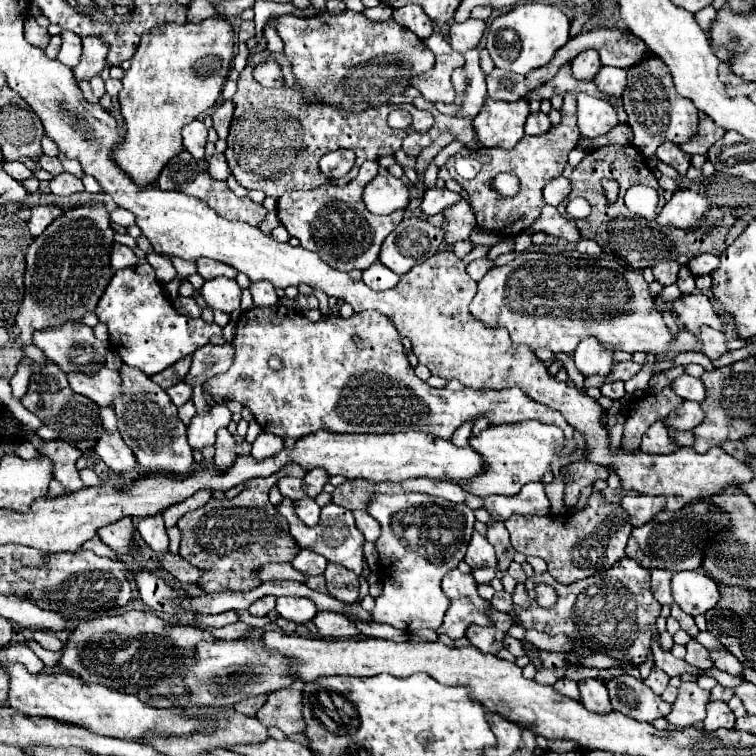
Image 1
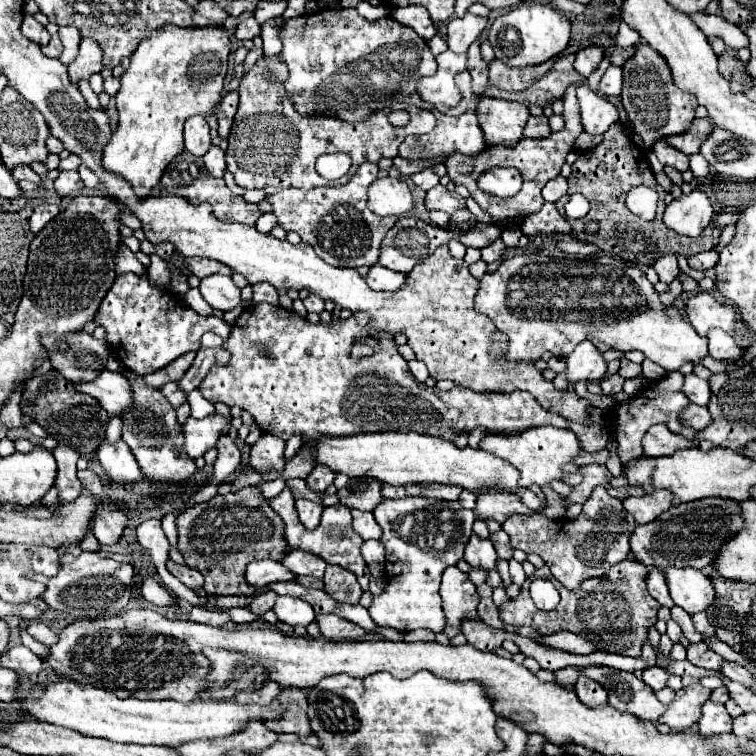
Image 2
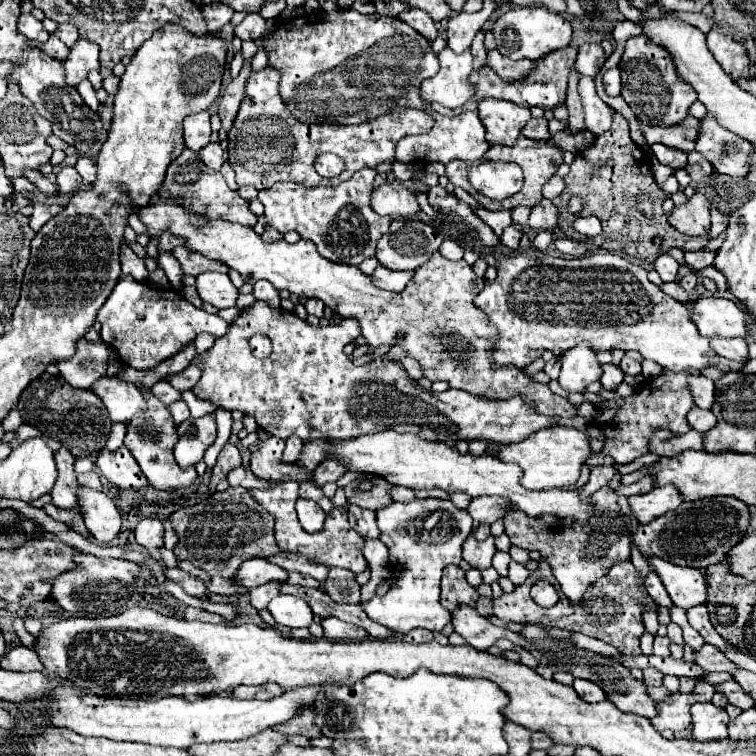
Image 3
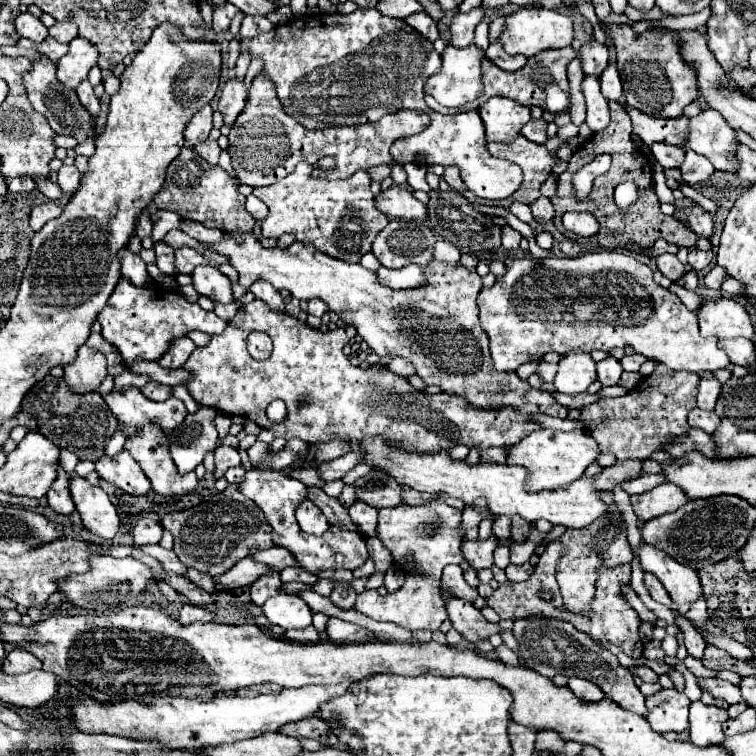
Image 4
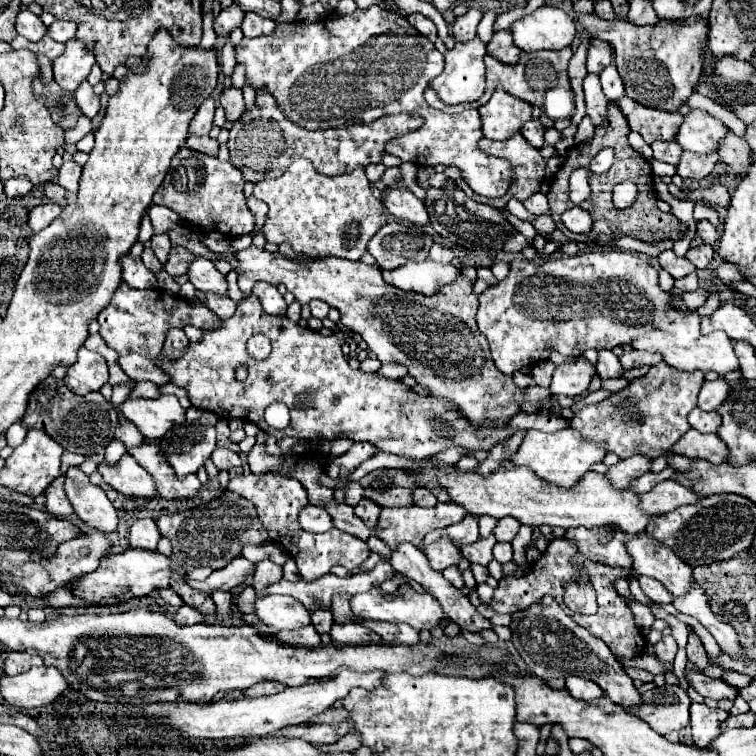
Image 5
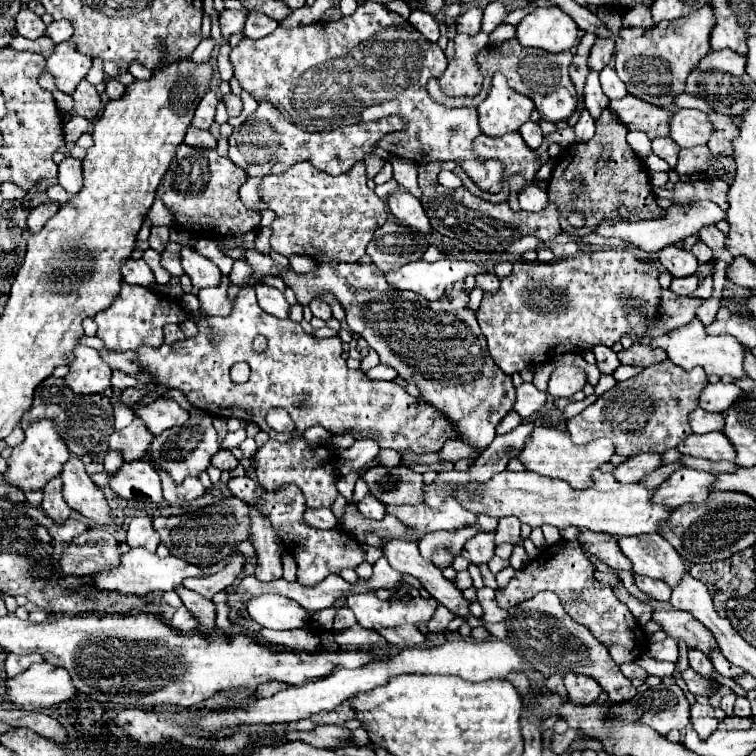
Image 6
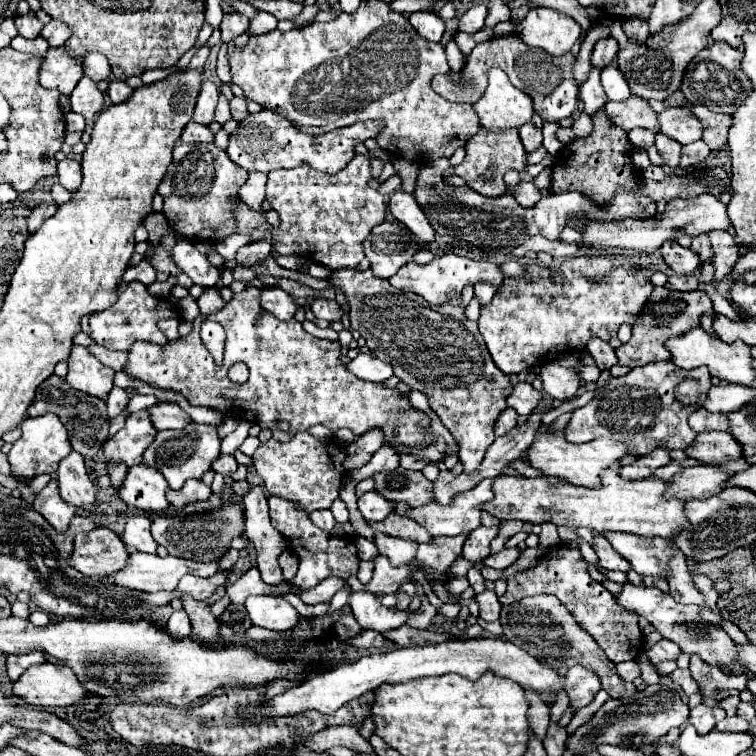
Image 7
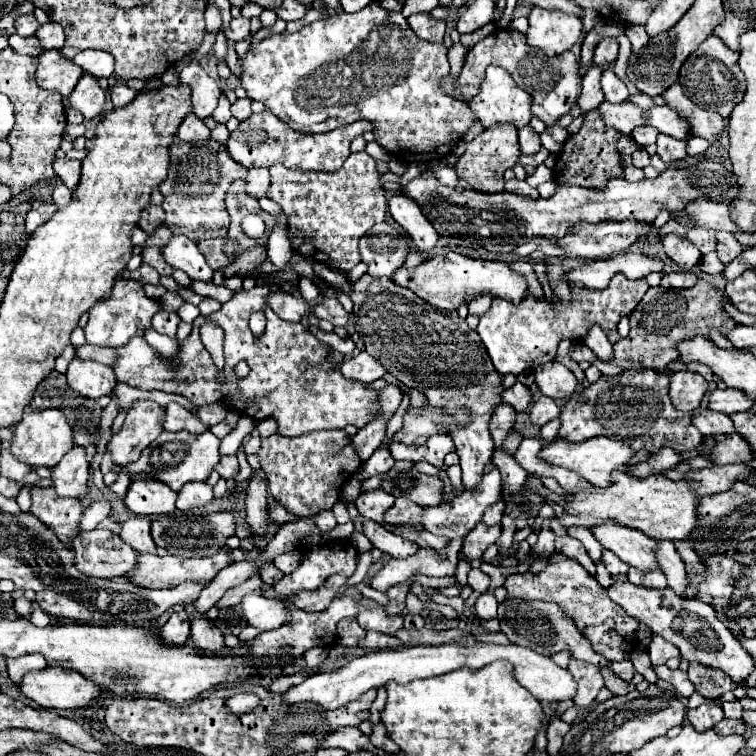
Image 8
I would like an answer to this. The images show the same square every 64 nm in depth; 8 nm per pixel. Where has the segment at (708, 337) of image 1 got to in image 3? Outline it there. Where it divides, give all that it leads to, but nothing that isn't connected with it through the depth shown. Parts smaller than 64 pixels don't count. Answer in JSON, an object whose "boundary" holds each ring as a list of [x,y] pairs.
{"boundary":[[[714,336],[710,342],[712,342],[712,348],[728,360],[736,360],[736,362],[750,360],[748,342],[744,338],[718,338],[718,336]]]}

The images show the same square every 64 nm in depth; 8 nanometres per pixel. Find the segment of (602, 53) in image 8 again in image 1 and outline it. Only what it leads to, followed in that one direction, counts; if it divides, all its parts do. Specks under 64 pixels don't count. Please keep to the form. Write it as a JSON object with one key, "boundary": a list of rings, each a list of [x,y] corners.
{"boundary":[[[584,50],[580,52],[574,60],[572,60],[572,74],[578,80],[592,80],[596,76],[596,72],[600,70],[600,56],[598,52],[592,50]]]}

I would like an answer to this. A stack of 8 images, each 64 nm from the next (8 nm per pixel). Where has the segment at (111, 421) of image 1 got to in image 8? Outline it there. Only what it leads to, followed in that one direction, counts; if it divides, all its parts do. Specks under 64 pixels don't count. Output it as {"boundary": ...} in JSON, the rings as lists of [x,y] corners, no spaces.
{"boundary":[[[120,472],[118,480],[110,486],[110,490],[112,490],[118,498],[124,498],[126,492],[128,492],[128,482],[130,482],[130,480],[128,480],[128,474],[122,474],[122,472]]]}

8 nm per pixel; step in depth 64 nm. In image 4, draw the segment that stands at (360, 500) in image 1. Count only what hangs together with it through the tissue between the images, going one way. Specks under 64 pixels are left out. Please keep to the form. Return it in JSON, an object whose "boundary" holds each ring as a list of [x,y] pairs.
{"boundary":[[[372,470],[368,476],[362,476],[354,482],[358,500],[374,506],[374,508],[394,508],[402,504],[402,490],[396,480],[384,470]]]}

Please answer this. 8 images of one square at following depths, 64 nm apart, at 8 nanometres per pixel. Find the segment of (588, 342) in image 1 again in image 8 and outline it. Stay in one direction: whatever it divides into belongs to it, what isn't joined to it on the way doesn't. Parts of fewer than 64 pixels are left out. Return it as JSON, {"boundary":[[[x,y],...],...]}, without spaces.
{"boundary":[[[552,360],[552,362],[536,368],[534,378],[536,378],[538,390],[544,396],[550,396],[554,400],[570,398],[576,392],[576,384],[578,384],[576,376],[558,360]]]}

